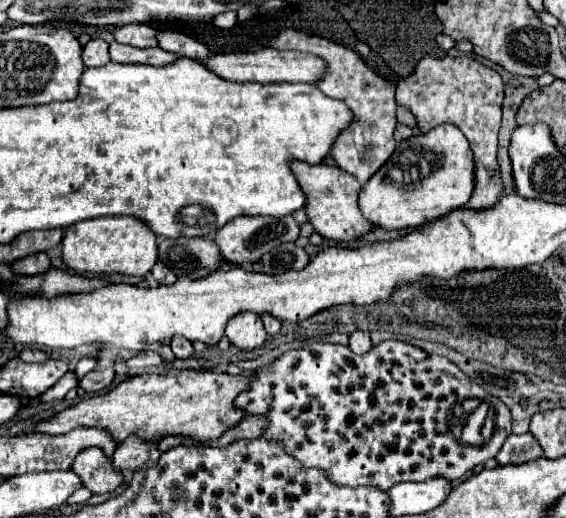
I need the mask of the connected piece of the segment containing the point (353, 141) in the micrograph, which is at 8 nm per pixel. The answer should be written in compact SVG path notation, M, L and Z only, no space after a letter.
M285 29L267 45L275 47L275 49L297 49L297 51L305 51L305 53L315 53L315 55L323 57L327 63L331 63L329 77L319 81L317 87L325 95L341 99L355 113L355 123L351 125L351 129L343 131L337 137L331 157L335 159L335 163L341 169L345 169L347 173L357 177L357 181L361 185L365 185L395 151L395 139L393 139L393 131L397 125L395 83L375 75L355 51L351 51L343 45L337 45L329 39L317 37L317 35L305 35L295 29Z

